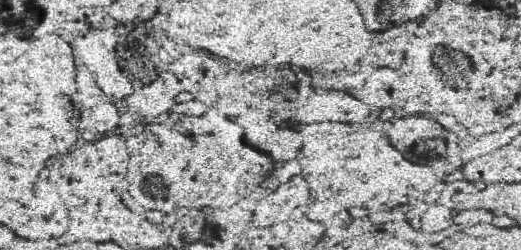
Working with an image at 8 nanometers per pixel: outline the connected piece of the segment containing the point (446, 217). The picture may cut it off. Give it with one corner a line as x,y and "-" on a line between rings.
432,204
426,212
420,214
420,222
424,232
440,232
440,230
448,230
454,224
454,216
442,204

